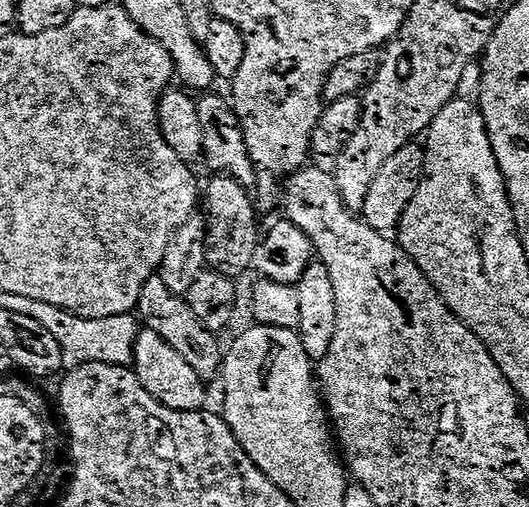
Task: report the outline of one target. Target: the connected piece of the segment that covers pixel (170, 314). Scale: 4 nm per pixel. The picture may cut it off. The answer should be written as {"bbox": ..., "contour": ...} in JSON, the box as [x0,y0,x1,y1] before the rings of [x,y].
{"bbox":[138,278,222,382],"contour":[[[159,278],[149,280],[148,285],[142,290],[138,316],[147,327],[153,328],[170,347],[178,350],[178,354],[182,354],[186,362],[190,362],[190,370],[194,370],[194,374],[198,374],[201,380],[211,382],[215,376],[217,379],[222,368],[222,356],[219,351],[216,353],[212,349],[213,333],[201,325],[188,309],[187,303],[170,291]]]}

